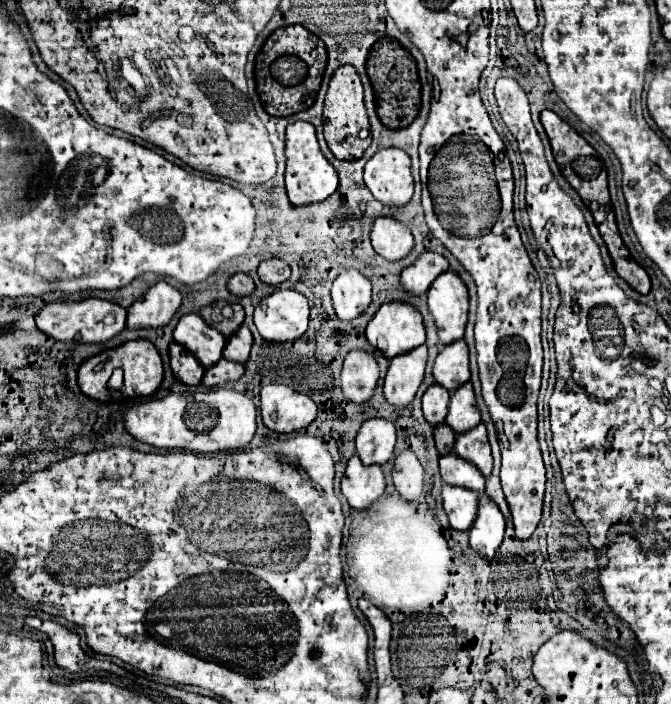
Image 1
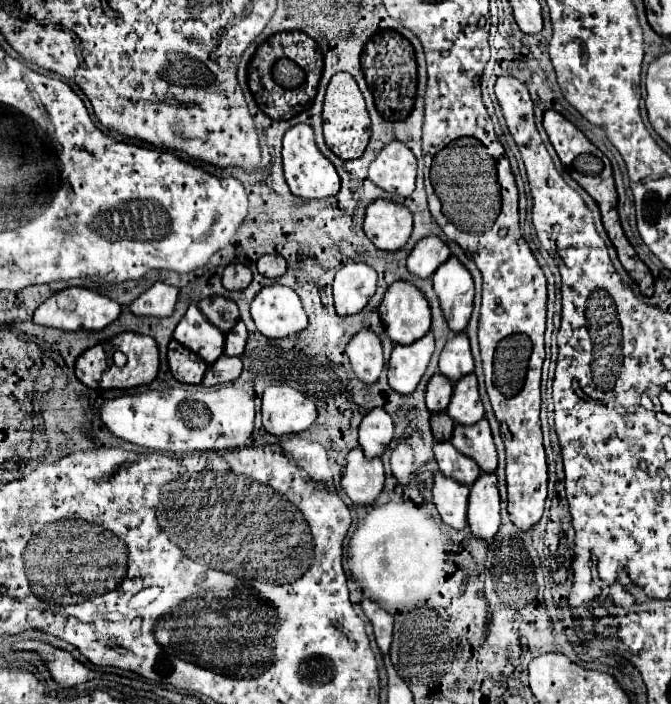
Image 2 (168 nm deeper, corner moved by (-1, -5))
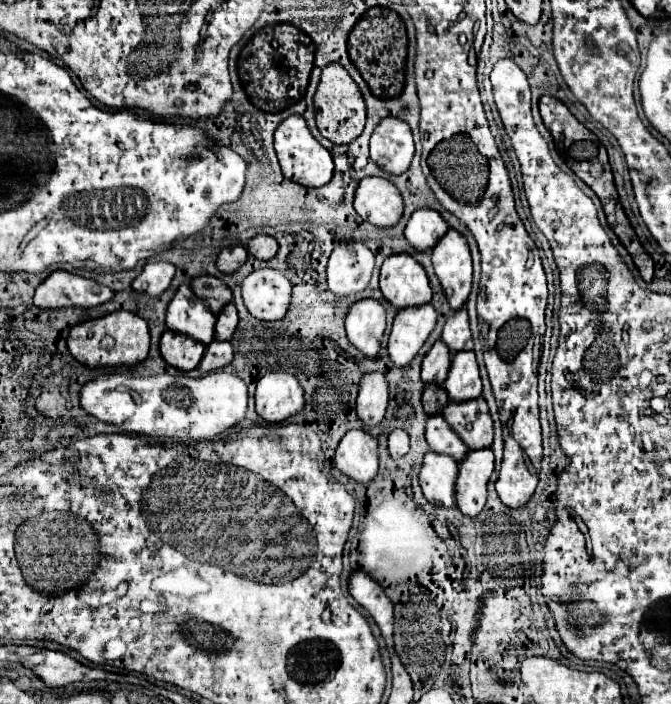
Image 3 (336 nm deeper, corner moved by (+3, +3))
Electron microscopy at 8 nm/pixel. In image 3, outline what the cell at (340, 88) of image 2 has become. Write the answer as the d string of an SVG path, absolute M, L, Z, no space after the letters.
M329 63L323 69L313 103L315 103L317 129L321 131L321 135L325 139L329 139L331 143L337 143L337 145L345 145L361 135L361 131L365 127L365 101L363 101L363 95L359 91L357 83L351 79L351 75L339 63Z

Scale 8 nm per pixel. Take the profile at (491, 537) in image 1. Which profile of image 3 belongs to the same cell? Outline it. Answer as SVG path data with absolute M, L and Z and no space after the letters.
M471 449L459 463L455 499L463 515L475 517L487 503L487 481L493 473L493 451Z

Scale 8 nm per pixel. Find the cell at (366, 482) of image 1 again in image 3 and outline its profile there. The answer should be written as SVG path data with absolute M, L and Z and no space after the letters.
M365 429L347 431L335 451L335 467L357 483L369 483L377 475L377 439Z

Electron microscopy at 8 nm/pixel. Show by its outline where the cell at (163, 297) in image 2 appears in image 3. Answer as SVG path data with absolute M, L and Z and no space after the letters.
M167 261L147 263L141 271L141 275L137 275L137 279L133 281L133 289L137 293L147 293L151 297L159 297L169 287L173 275L175 275L173 263L167 263Z

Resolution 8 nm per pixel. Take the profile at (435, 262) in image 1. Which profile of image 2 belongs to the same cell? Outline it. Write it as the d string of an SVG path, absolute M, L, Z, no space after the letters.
M425 237L407 257L407 269L419 279L429 279L449 257L449 247L439 237Z

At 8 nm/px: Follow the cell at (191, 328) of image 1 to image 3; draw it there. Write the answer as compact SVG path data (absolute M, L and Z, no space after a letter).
M181 285L175 293L175 297L169 301L167 307L167 327L171 331L183 333L193 337L195 341L201 341L203 345L209 345L213 341L215 315L203 305L203 301L191 291L189 285Z

